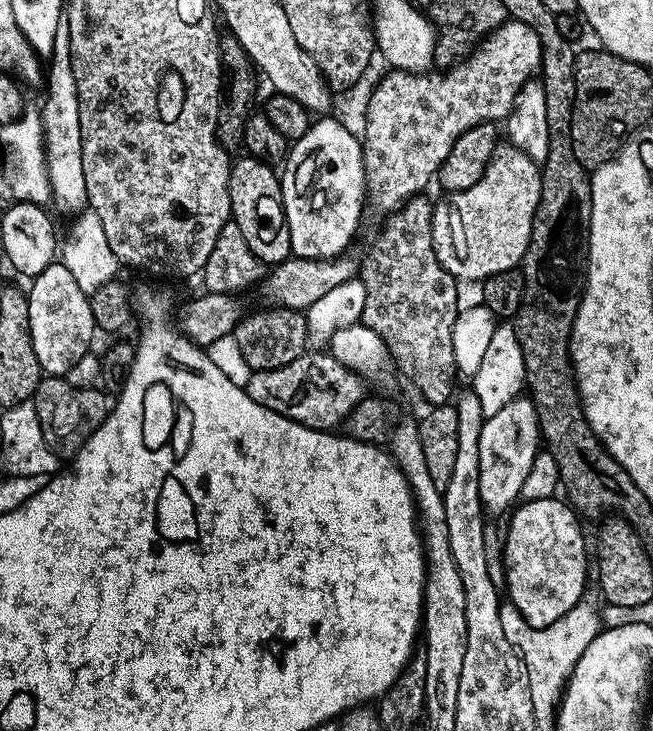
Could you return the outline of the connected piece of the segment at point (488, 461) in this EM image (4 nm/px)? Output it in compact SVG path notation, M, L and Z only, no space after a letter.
M531 399L511 400L498 414L485 419L478 438L478 494L489 517L507 513L517 503L527 475L538 459L539 448L541 451L540 420Z

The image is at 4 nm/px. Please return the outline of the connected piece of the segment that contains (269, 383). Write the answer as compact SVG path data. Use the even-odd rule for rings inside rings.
M308 350L286 366L252 372L248 377L246 391L250 398L254 398L254 402L258 402L258 406L266 406L266 410L274 410L274 414L282 414L307 428L332 430L343 425L354 406L358 406L358 402L364 399L364 384L359 374L342 366L342 362L335 360L327 351Z

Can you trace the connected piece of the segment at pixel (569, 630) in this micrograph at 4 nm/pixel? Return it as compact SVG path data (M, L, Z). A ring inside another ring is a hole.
M585 598L578 601L569 612L562 614L562 618L558 618L558 622L545 628L531 628L511 602L500 605L502 630L506 630L506 638L510 638L510 642L524 659L530 678L532 710L537 714L555 713L564 685L567 684L578 658L582 658L586 646L590 646L590 642L594 642L596 635L602 631L601 613L590 600Z

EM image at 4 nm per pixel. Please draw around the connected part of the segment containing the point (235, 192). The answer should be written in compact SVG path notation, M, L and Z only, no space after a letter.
M241 155L240 161L230 167L230 202L232 203L233 222L242 229L246 238L246 246L258 259L268 266L284 263L293 255L291 234L288 233L287 218L283 208L283 190L281 177L277 169L266 160L258 160L255 156Z

